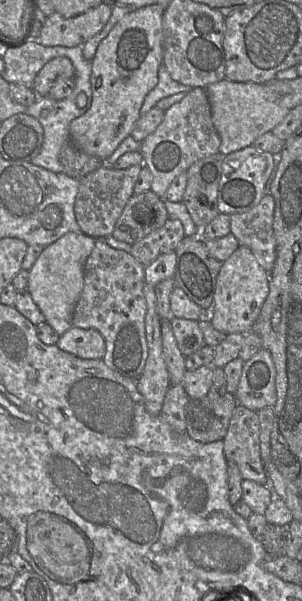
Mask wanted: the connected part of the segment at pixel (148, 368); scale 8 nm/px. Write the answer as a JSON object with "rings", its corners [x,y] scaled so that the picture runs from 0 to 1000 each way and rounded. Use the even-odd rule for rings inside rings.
{"rings":[[[480,469],[474,484],[483,499],[480,556],[490,594],[450,641],[474,659],[483,682],[500,691],[526,692],[566,637],[536,591],[533,531],[517,517],[510,478]]]}

